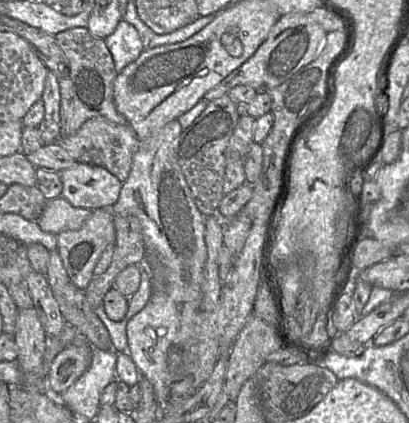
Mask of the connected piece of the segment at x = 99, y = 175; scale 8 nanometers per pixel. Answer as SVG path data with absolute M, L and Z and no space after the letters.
M77 162L59 173L63 184L61 197L74 207L111 207L119 199L122 182L103 167Z

